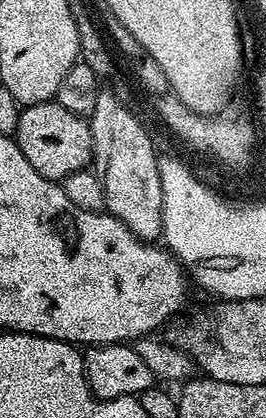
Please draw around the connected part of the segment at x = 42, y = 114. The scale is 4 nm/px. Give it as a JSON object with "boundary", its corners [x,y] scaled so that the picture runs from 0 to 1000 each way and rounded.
{"boundary":[[[214,242],[86,254],[60,340],[75,366],[105,376],[105,395],[120,395],[150,423],[192,433],[229,433],[278,409],[335,402],[346,390],[353,359],[335,292],[286,270],[256,270]]]}

